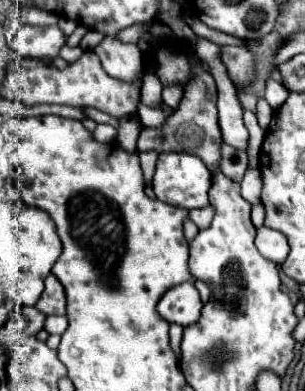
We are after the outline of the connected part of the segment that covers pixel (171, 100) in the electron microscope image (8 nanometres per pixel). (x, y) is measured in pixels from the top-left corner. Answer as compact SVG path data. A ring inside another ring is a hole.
M167 87L167 89L163 89L163 103L165 103L167 107L171 107L173 111L177 111L181 97L183 97L181 87Z

